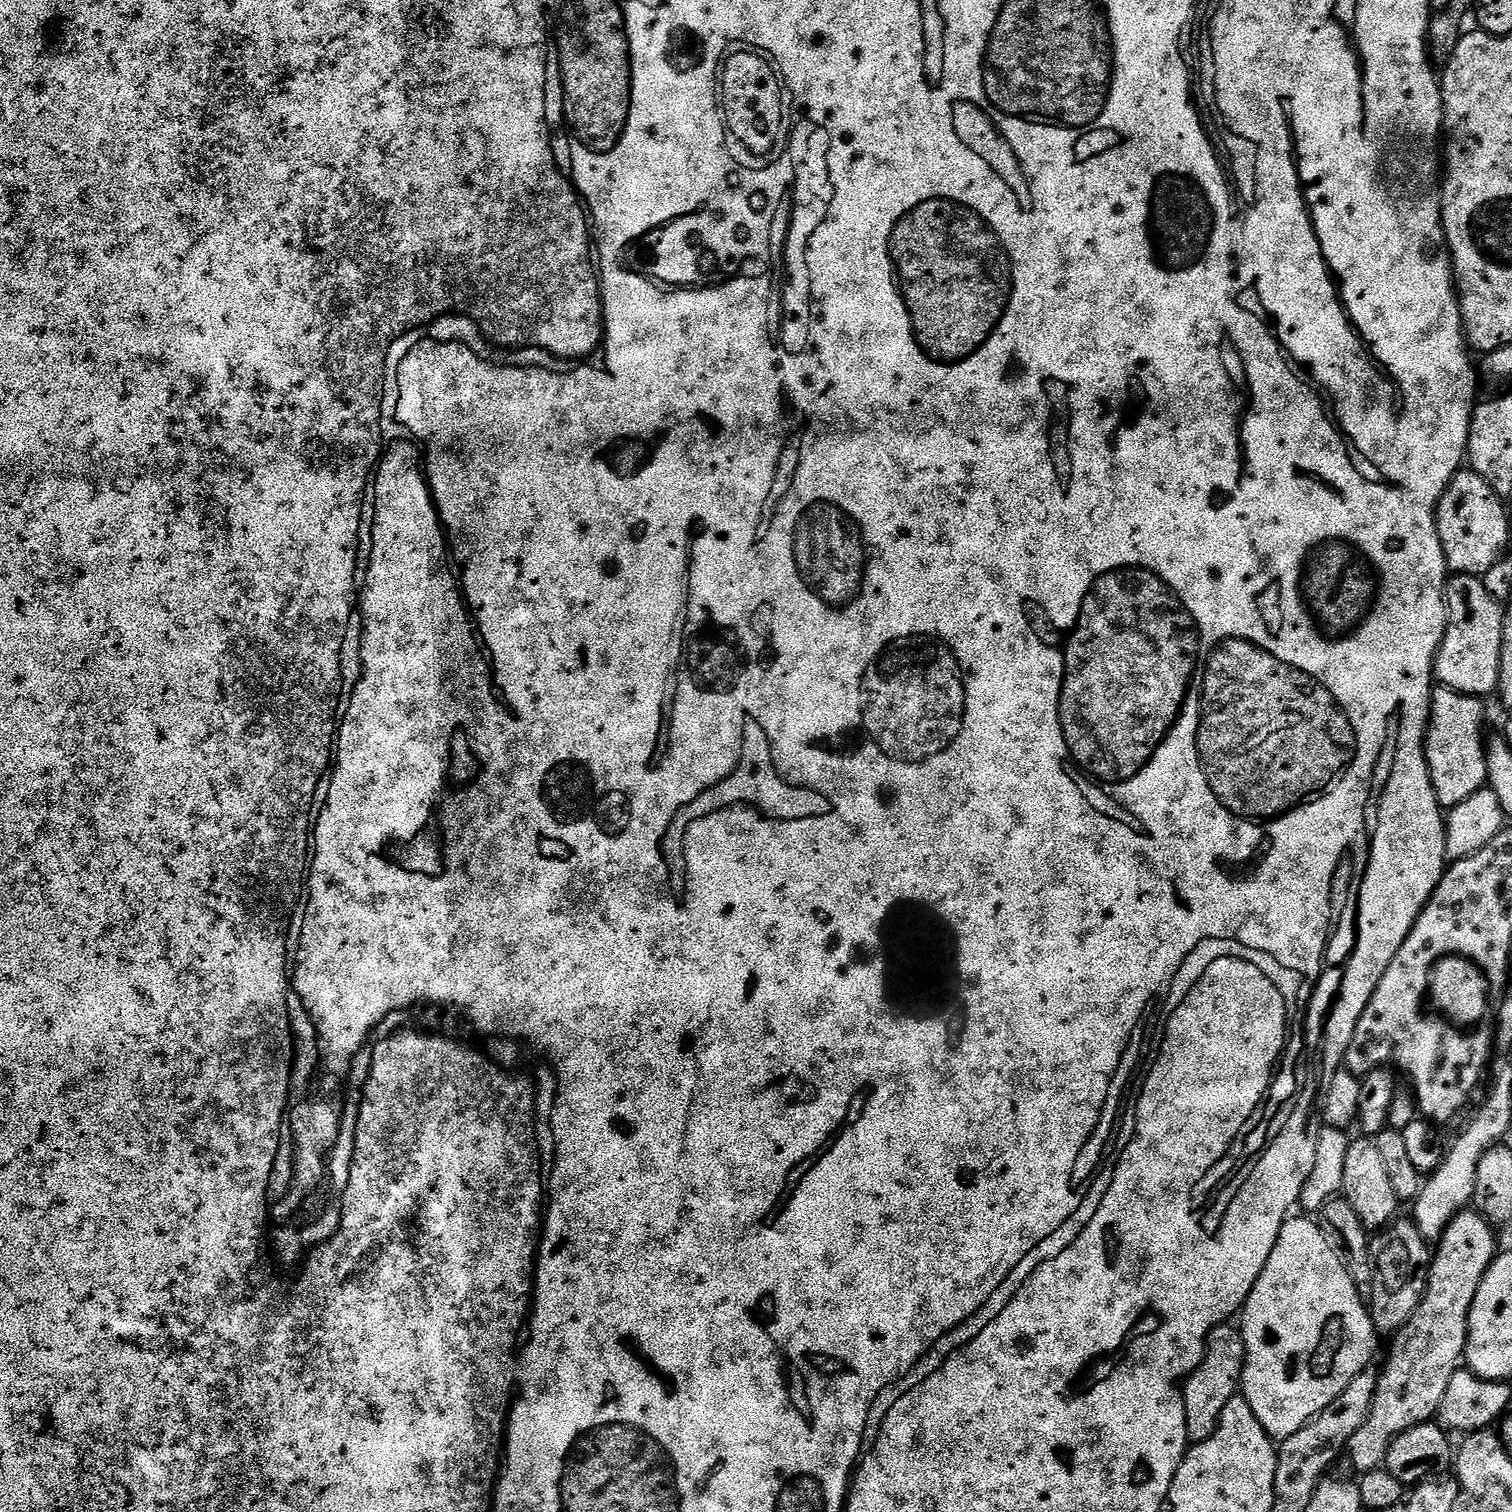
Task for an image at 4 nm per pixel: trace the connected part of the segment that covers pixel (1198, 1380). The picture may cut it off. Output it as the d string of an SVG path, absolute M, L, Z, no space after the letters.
M1225 1322L1214 1326L1206 1338L1204 1357L1199 1366L1183 1381L1184 1409L1186 1410L1186 1434L1192 1444L1206 1442L1218 1430L1222 1410L1226 1402L1241 1391L1246 1362L1246 1342L1235 1323Z

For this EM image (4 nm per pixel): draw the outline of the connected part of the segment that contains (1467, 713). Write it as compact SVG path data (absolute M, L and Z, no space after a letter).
M1433 687L1432 716L1428 719L1428 735L1424 737L1424 753L1428 759L1434 794L1441 809L1450 810L1488 782L1488 754L1484 736L1484 704L1478 696L1468 696L1453 688Z

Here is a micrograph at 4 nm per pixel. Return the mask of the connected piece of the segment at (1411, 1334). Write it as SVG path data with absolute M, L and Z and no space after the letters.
M1465 1210L1446 1226L1434 1248L1432 1267L1428 1270L1428 1288L1418 1310L1395 1333L1392 1353L1376 1377L1374 1402L1366 1422L1354 1434L1346 1449L1356 1474L1381 1467L1390 1450L1390 1442L1406 1430L1427 1424L1439 1413L1450 1378L1462 1367L1468 1345L1468 1319L1474 1294L1498 1255L1497 1229L1479 1212Z

